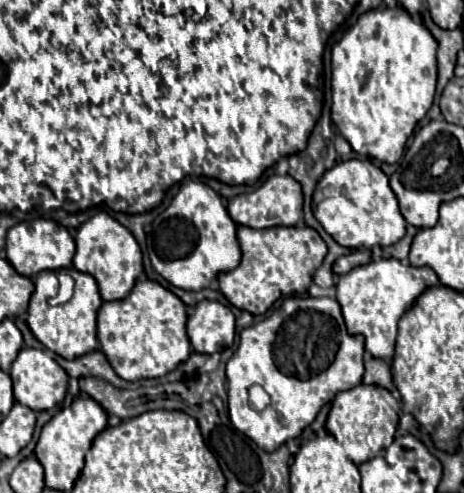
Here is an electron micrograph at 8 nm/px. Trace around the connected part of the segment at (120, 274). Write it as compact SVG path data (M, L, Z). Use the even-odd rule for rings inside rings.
M102 211L94 215L92 219L88 219L78 229L74 269L88 273L96 279L100 297L104 301L118 301L118 299L128 297L138 275L142 273L142 253L132 233L126 227L122 227L116 219L112 219L108 213Z

